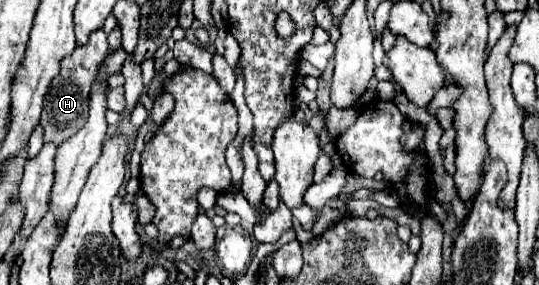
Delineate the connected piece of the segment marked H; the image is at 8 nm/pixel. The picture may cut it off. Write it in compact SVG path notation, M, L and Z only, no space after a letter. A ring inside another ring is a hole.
M98 29L98 31L94 31L94 35L90 35L86 47L76 47L74 55L70 55L68 59L62 59L62 71L50 85L50 91L46 93L46 103L42 109L40 125L44 127L44 143L50 141L54 145L60 145L86 123L90 89L92 89L92 83L96 81L102 61L108 55L108 49L110 47L106 41L106 33L102 29Z

